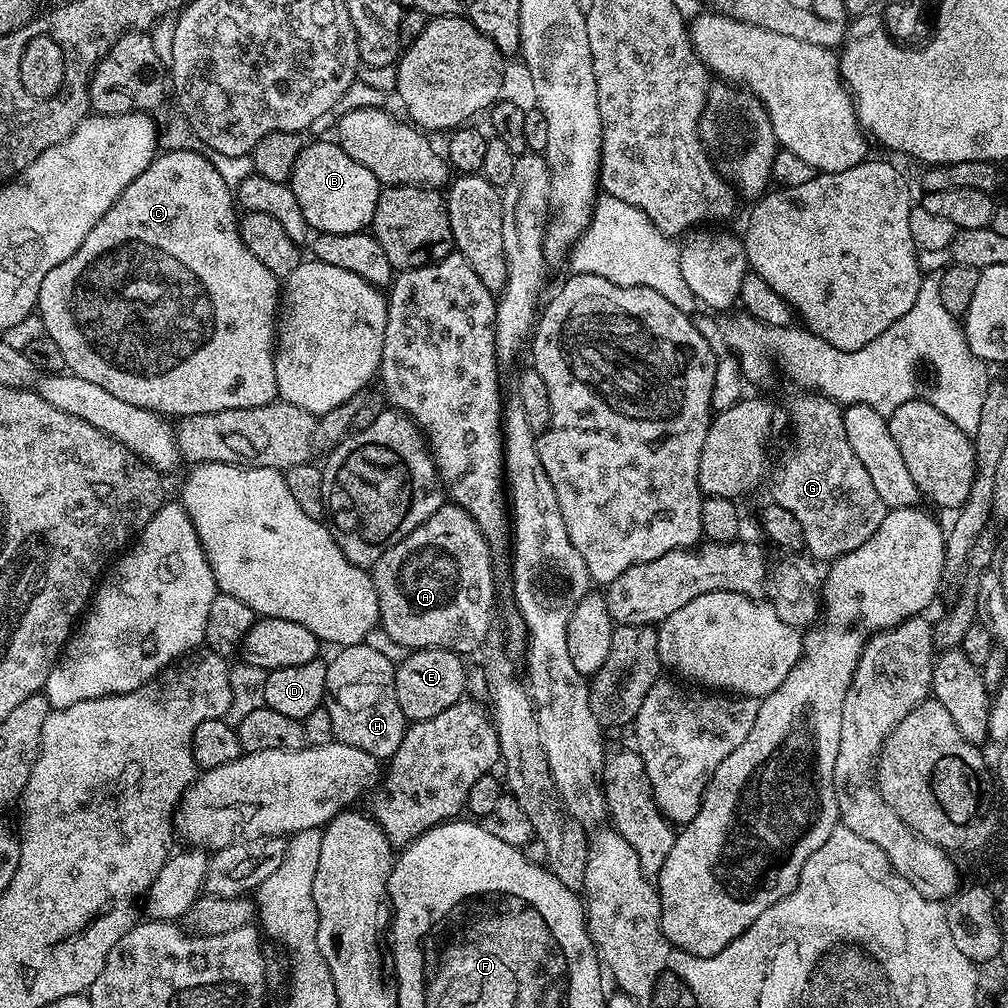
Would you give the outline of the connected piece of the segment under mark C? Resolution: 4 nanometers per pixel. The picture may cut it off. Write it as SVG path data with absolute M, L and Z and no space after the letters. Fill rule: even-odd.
M190 150L161 151L152 165L116 199L114 206L102 214L102 218L86 234L86 242L66 258L46 278L42 278L40 293L36 299L38 314L44 323L47 336L62 349L62 358L67 371L78 378L86 378L86 382L94 382L94 386L102 386L114 398L122 398L122 402L130 402L130 406L145 408L151 412L159 412L165 418L179 418L194 414L210 414L218 410L238 410L250 406L266 406L277 399L276 375L276 322L280 306L281 281L250 250L240 237L238 208L234 203L234 192L227 182L214 170L203 151Z

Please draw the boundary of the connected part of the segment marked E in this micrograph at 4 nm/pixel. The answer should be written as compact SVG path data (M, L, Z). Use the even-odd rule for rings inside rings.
M418 648L405 656L408 657L396 664L394 676L398 706L405 721L434 718L434 714L442 714L446 706L454 706L454 702L465 699L469 669L460 661L463 660L461 653L445 648Z

